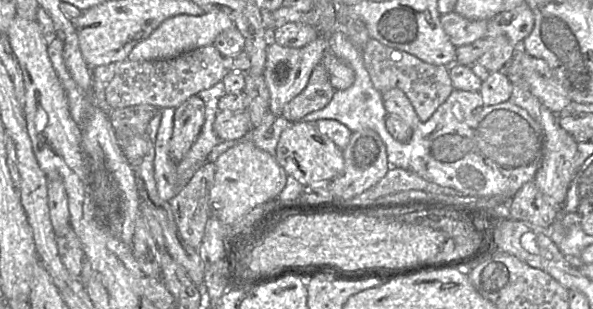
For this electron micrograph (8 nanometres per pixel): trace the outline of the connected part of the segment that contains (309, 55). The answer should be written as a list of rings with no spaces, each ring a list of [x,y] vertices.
[[[323,35],[300,48],[284,47],[276,43],[268,46],[263,76],[269,89],[270,111],[274,115],[281,116],[284,106],[306,87],[313,69],[321,63],[326,51],[328,43]]]

